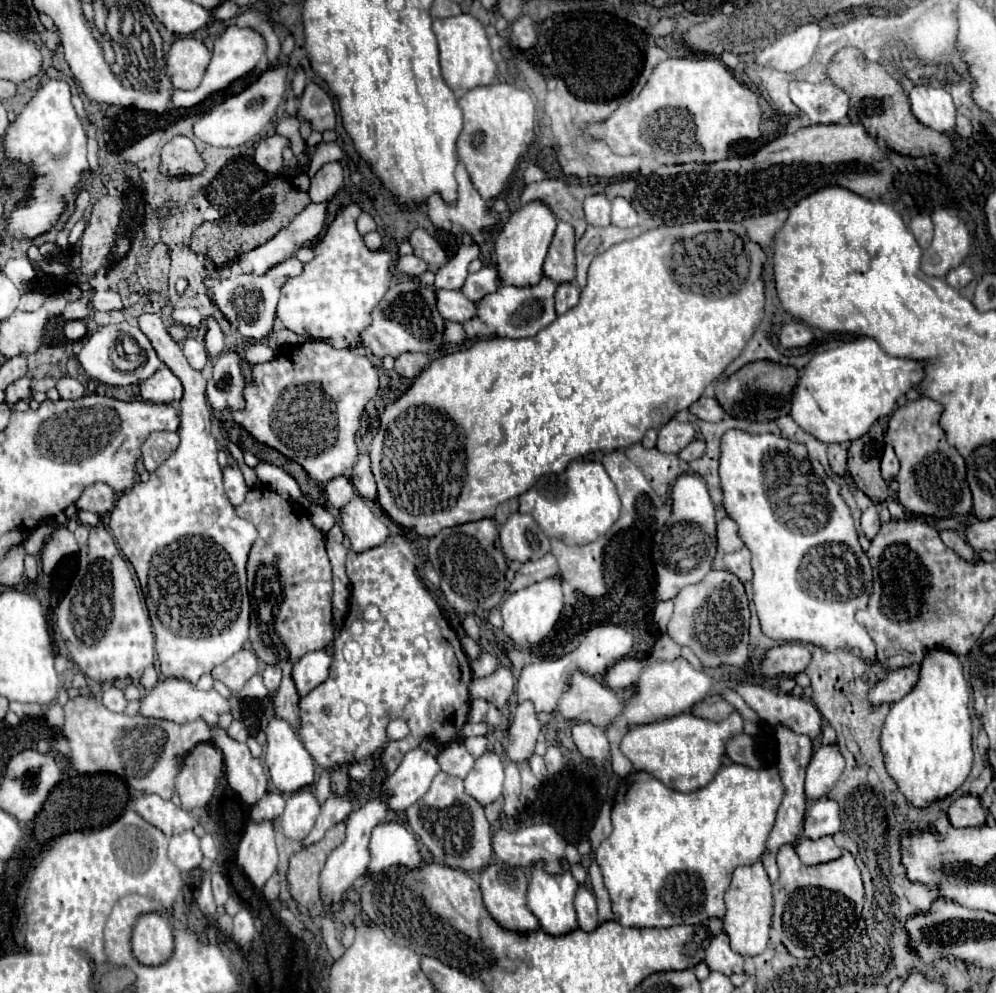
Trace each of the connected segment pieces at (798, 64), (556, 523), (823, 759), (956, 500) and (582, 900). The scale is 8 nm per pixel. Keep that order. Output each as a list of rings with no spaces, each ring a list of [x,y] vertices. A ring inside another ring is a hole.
[[[806,24],[798,30],[778,38],[774,44],[758,52],[758,62],[780,72],[794,72],[810,62],[820,40],[820,26]]]
[[[574,460],[560,476],[544,476],[518,500],[522,514],[530,514],[544,534],[558,538],[568,546],[594,542],[606,534],[620,516],[620,498],[616,486],[600,462]]]
[[[822,744],[806,770],[806,796],[818,800],[830,792],[844,770],[844,756],[838,744]]]
[[[930,398],[914,400],[892,414],[886,436],[900,460],[900,474],[896,478],[900,484],[898,490],[900,504],[914,514],[944,520],[970,514],[972,494],[966,484],[964,458],[958,454],[954,446],[948,444],[946,432],[940,426],[940,414],[942,404]]]
[[[578,888],[578,894],[576,894],[574,902],[576,902],[580,930],[584,930],[584,932],[596,930],[600,926],[600,920],[598,920],[598,910],[596,910],[594,894],[588,888]]]

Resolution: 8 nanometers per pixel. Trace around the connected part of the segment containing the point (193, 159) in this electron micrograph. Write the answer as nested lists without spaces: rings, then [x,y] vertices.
[[[176,136],[162,148],[160,170],[166,174],[198,174],[204,170],[204,162],[190,138]]]

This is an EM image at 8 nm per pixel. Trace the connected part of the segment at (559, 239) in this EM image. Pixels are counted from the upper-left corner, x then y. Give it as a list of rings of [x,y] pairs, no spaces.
[[[558,222],[554,240],[550,244],[546,262],[544,262],[544,276],[552,278],[554,282],[572,282],[574,280],[574,246],[576,246],[576,236],[574,228],[568,222]]]

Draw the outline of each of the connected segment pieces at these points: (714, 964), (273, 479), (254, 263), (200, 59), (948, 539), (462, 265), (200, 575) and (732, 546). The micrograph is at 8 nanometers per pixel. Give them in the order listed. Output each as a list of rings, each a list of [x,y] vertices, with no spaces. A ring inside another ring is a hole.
[[[720,932],[718,936],[712,938],[712,942],[710,942],[708,950],[706,950],[704,962],[706,962],[706,966],[710,970],[718,970],[718,972],[722,972],[726,976],[732,976],[732,974],[742,974],[744,958],[730,950],[726,934]]]
[[[258,462],[256,466],[254,466],[254,472],[256,472],[256,476],[258,476],[258,480],[264,484],[264,486],[268,486],[270,490],[274,490],[274,492],[278,492],[280,496],[284,496],[284,498],[288,498],[288,500],[298,500],[300,498],[300,488],[298,488],[298,484],[296,484],[296,480],[290,476],[290,474],[286,474],[282,468],[278,468],[278,466],[272,466],[272,464],[266,464],[266,462]]]
[[[310,202],[272,240],[242,254],[238,258],[240,268],[244,272],[264,274],[268,268],[276,266],[278,262],[294,256],[298,252],[298,248],[314,244],[314,240],[320,236],[322,228],[324,228],[324,222],[326,222],[326,202],[320,202],[320,204]]]
[[[180,38],[168,54],[168,74],[176,90],[194,90],[200,86],[212,52],[196,38]]]
[[[938,530],[938,534],[940,534],[940,540],[942,540],[948,548],[952,548],[954,552],[958,552],[962,558],[966,558],[966,560],[978,560],[976,552],[974,552],[954,530]]]
[[[478,244],[472,246],[460,246],[458,254],[448,260],[448,264],[444,264],[438,272],[436,272],[436,288],[444,288],[444,290],[460,290],[464,286],[464,280],[468,276],[468,264],[478,258],[480,248]]]
[[[140,314],[136,318],[138,328],[152,342],[158,358],[180,378],[184,386],[184,398],[180,406],[180,446],[162,462],[148,482],[136,482],[116,502],[110,514],[110,528],[122,554],[130,560],[140,580],[140,588],[150,610],[152,628],[156,634],[156,652],[160,658],[160,670],[166,678],[184,678],[192,684],[200,676],[210,674],[214,666],[226,662],[232,654],[248,646],[250,626],[250,596],[246,590],[246,560],[252,542],[256,540],[256,528],[234,514],[234,506],[228,502],[222,486],[222,470],[216,454],[218,444],[210,434],[212,408],[206,404],[202,372],[194,370],[182,348],[172,340],[160,314]]]
[[[718,514],[718,548],[724,552],[736,552],[742,548],[738,526],[726,514]]]

